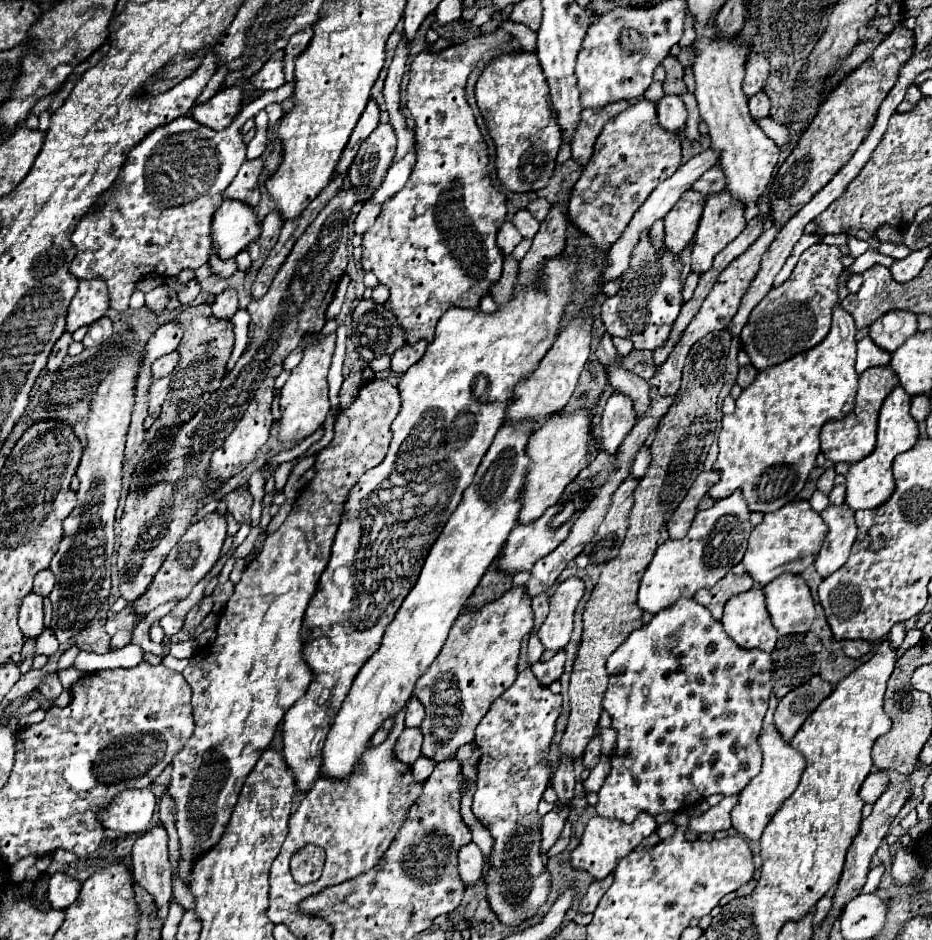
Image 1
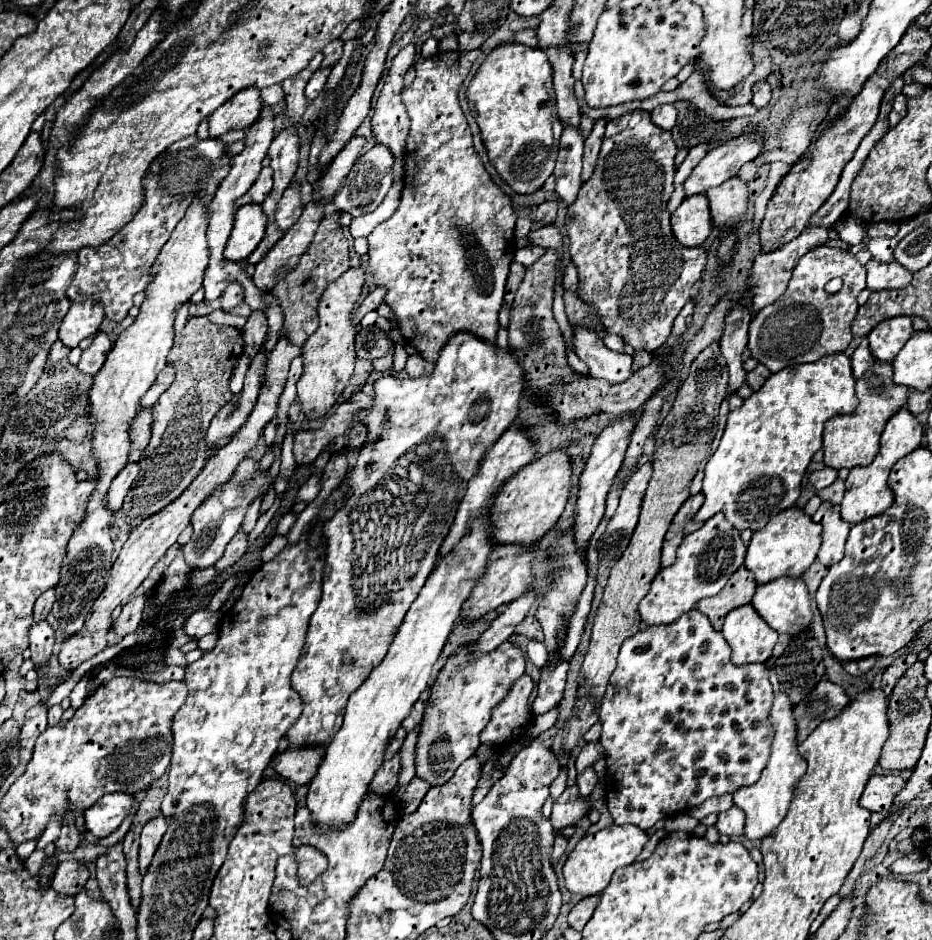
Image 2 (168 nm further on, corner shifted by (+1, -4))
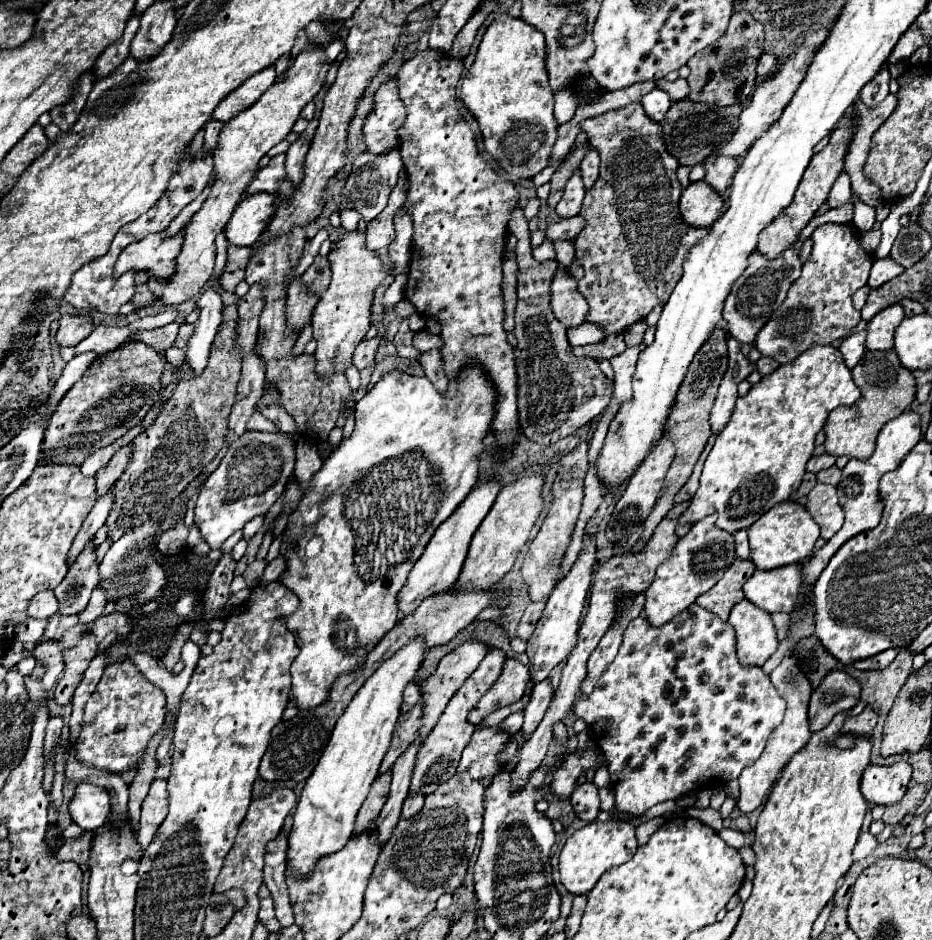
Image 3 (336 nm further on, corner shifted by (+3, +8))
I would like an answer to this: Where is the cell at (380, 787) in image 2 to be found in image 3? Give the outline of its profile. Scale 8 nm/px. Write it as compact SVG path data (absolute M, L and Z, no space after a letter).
M391 770L379 774L379 776L375 778L375 782L371 784L369 796L365 798L365 802L363 802L363 806L361 806L359 814L357 814L355 832L363 832L363 828L367 828L367 824L371 824L371 822L379 816L383 804L387 802L389 784L391 784Z

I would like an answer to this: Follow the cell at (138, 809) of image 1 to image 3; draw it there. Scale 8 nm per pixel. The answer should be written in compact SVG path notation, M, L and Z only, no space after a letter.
M79 784L69 804L69 812L75 824L83 830L97 830L107 822L111 812L111 794L93 784Z

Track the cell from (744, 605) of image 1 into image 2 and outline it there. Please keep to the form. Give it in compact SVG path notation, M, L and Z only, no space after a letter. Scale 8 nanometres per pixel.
M747 604L727 614L723 636L733 648L731 662L741 666L767 662L773 654L779 634Z

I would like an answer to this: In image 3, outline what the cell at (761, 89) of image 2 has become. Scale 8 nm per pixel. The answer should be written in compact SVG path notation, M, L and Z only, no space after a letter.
M763 54L761 58L759 58L759 64L757 64L757 78L761 78L761 80L767 80L773 72L775 72L775 58L771 56L771 54Z

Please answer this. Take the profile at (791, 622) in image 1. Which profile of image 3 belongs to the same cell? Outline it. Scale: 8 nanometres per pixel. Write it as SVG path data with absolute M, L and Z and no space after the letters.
M799 564L757 570L743 586L745 598L767 612L793 612L801 590Z

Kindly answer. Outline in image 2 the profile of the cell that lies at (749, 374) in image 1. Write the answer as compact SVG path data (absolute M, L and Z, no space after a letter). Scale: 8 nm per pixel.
M759 364L753 372L747 374L747 384L749 384L753 390L759 390L769 376L771 376L771 374L769 374L769 368L765 368L763 364Z

